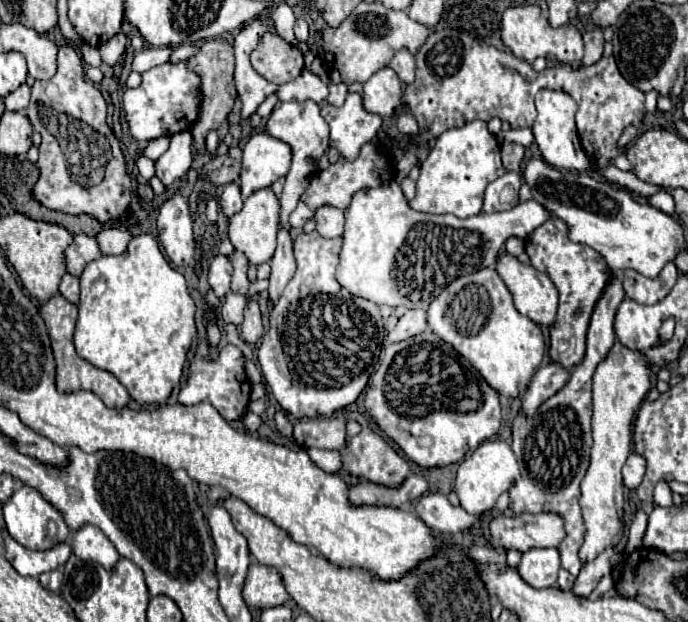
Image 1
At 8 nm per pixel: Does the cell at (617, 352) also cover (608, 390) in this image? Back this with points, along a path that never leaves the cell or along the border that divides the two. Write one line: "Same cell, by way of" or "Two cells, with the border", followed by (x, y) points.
Same cell, by way of (616, 371)

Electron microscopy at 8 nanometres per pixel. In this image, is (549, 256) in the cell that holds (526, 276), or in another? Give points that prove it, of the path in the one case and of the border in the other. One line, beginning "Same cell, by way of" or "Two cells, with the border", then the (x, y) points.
Two cells, with the border (529, 264), (534, 269), (546, 273), (558, 290), (559, 303), (556, 322), (550, 328)

